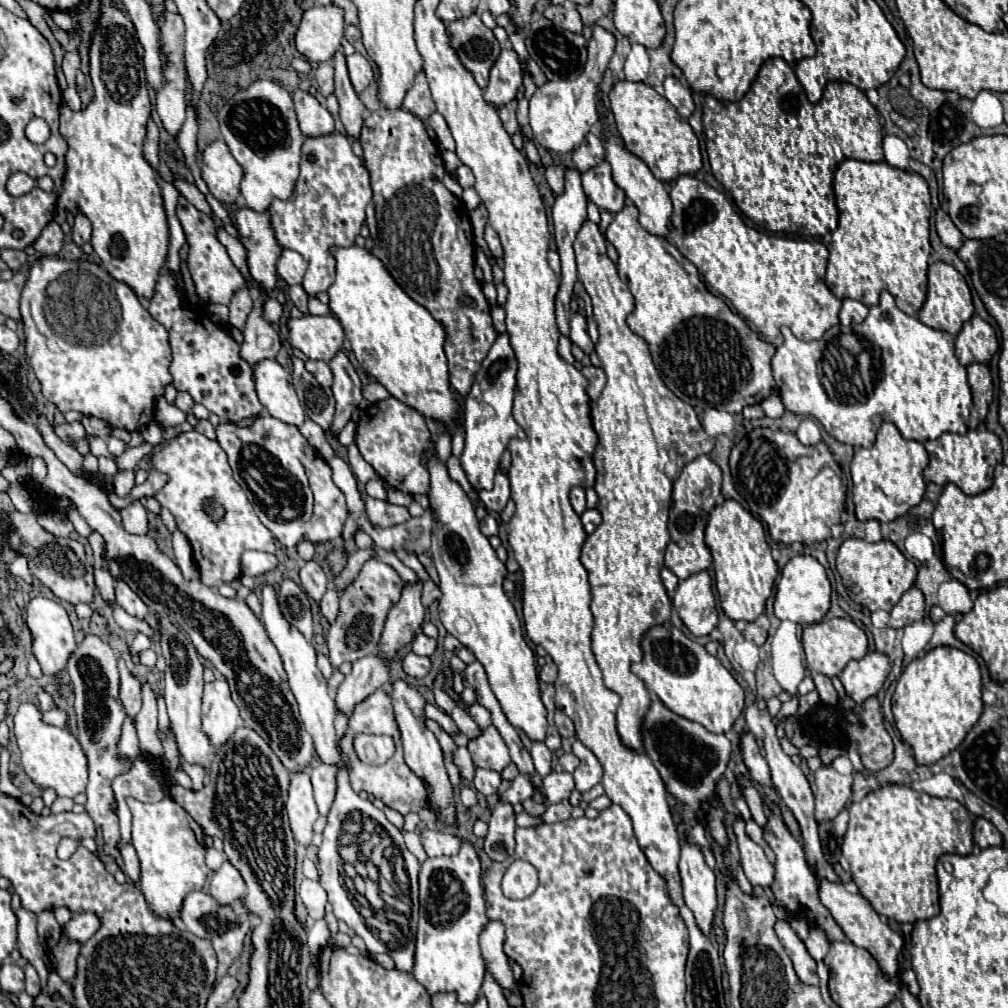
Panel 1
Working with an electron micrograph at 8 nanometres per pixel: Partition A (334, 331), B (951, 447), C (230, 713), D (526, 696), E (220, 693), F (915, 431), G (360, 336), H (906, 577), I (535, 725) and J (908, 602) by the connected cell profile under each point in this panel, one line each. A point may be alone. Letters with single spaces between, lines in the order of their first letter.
A
B
C E
D I
F
G
H
J

